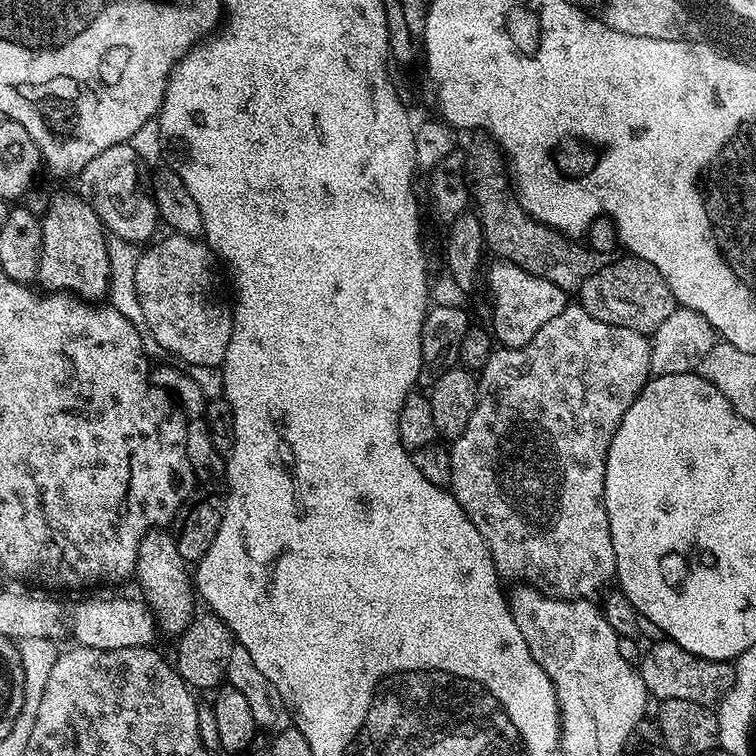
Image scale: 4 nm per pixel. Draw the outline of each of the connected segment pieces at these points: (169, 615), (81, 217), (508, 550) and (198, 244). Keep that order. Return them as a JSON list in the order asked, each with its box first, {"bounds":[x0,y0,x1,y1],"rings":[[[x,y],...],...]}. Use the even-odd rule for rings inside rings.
[{"bounds":[134,528,197,638],"rings":[[[152,528],[146,538],[142,538],[142,546],[138,546],[134,578],[140,582],[140,588],[144,591],[142,599],[156,617],[159,631],[169,632],[173,638],[183,634],[197,611],[197,601],[194,599],[194,580],[190,575],[189,565],[182,554],[178,554],[178,546],[171,531]]]},{"bounds":[36,195,109,298],"rings":[[[53,195],[49,209],[40,221],[40,229],[42,246],[36,275],[39,283],[45,284],[45,289],[56,293],[75,294],[81,298],[104,298],[104,295],[109,295],[109,237],[98,214],[94,214],[94,210],[80,195]]]},{"bounds":[450,306,652,600],"rings":[[[569,306],[562,310],[562,314],[558,314],[558,318],[550,318],[550,322],[546,322],[546,326],[542,326],[542,330],[538,330],[538,334],[534,334],[534,338],[530,338],[526,346],[500,346],[490,352],[484,368],[478,372],[474,414],[470,414],[466,430],[462,430],[458,439],[450,444],[450,491],[458,506],[462,506],[462,510],[470,518],[470,522],[478,526],[478,534],[482,534],[488,544],[496,573],[505,581],[516,580],[512,582],[530,584],[547,596],[558,596],[562,600],[592,600],[613,583],[616,559],[614,542],[610,538],[610,522],[604,505],[606,458],[626,410],[630,410],[637,394],[644,391],[644,385],[649,383],[652,371],[651,349],[652,345],[645,333],[610,322],[598,322],[598,318],[586,314],[584,308]]]},{"bounds":[131,234,233,366],"rings":[[[168,234],[165,240],[157,239],[149,243],[139,253],[137,269],[131,278],[137,287],[138,301],[142,304],[143,317],[148,327],[147,333],[157,340],[158,346],[165,353],[177,356],[185,365],[198,366],[223,365],[226,358],[226,346],[230,346],[232,333],[233,305],[224,297],[220,289],[220,276],[216,273],[218,260],[203,239],[191,236]]]}]

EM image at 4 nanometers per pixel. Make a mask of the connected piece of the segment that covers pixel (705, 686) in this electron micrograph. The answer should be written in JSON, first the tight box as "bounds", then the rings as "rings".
{"bounds":[638,638,734,705],"rings":[[[663,638],[649,643],[638,660],[640,681],[649,697],[661,700],[681,700],[715,705],[724,699],[734,679],[734,668],[727,660],[707,660],[682,650],[672,640]]]}

